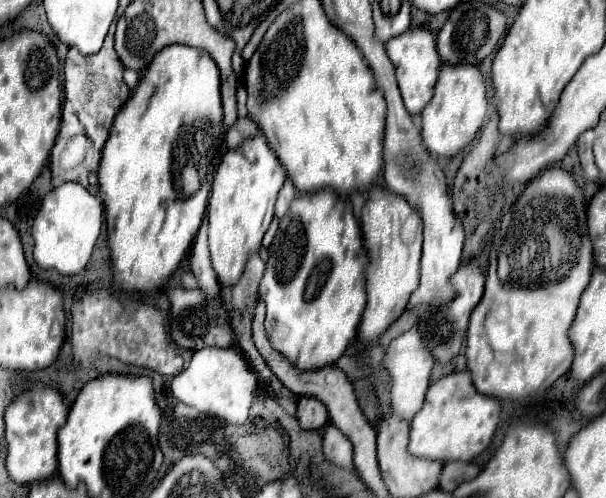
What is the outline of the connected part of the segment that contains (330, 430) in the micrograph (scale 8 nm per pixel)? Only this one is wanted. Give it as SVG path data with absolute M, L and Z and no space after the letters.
M326 424L322 436L324 436L324 456L336 466L342 466L348 472L356 472L352 442L334 424Z

